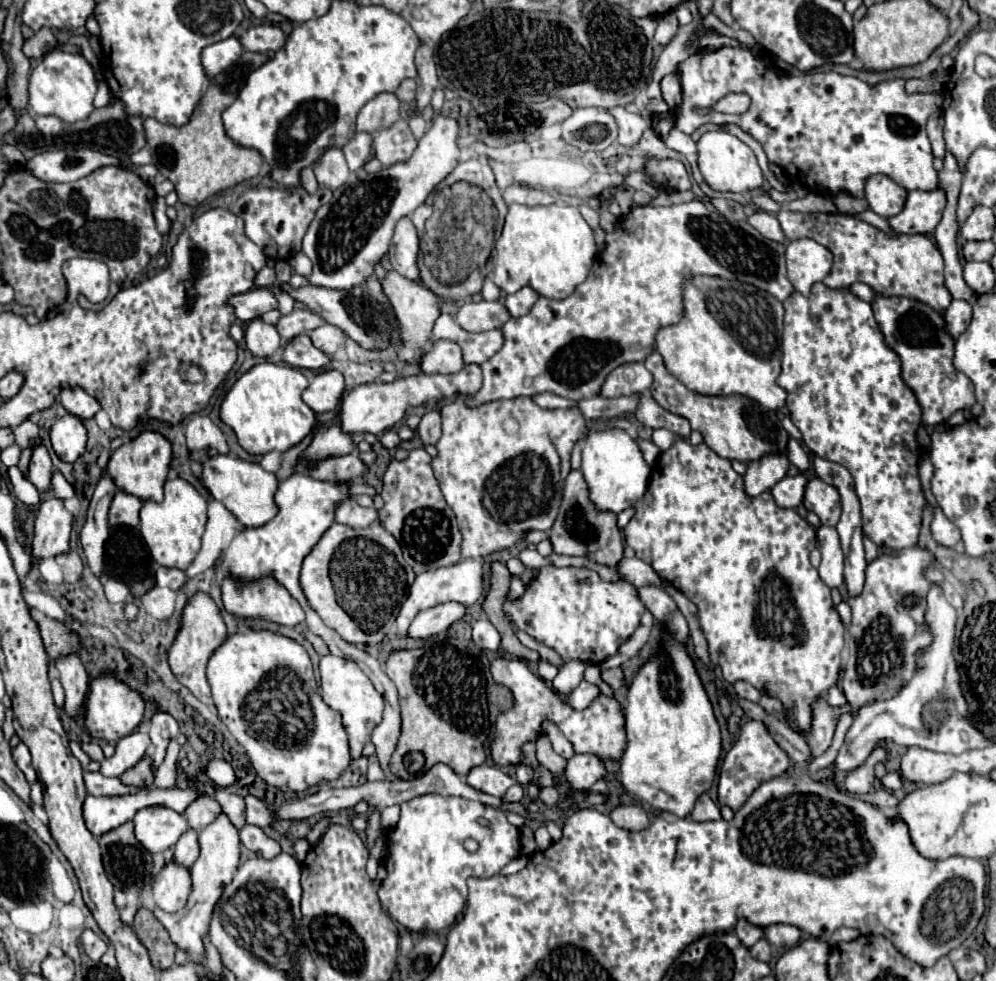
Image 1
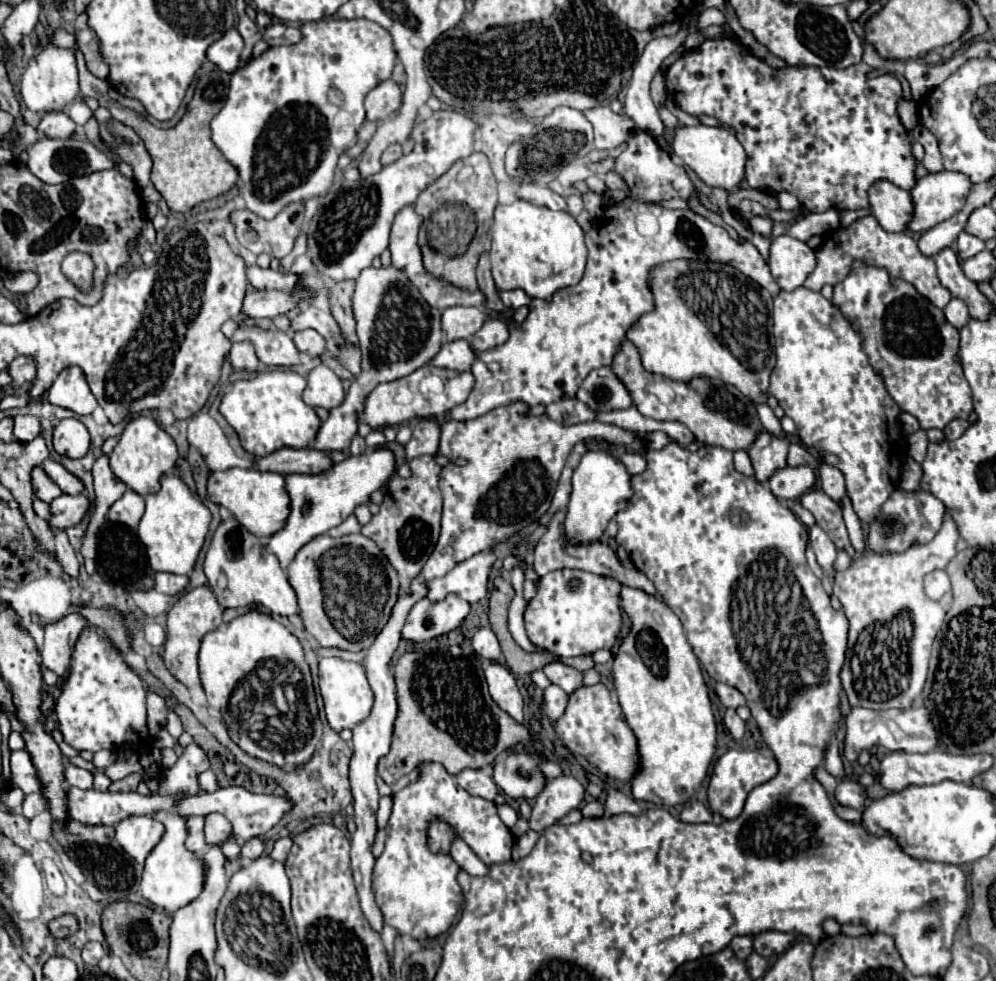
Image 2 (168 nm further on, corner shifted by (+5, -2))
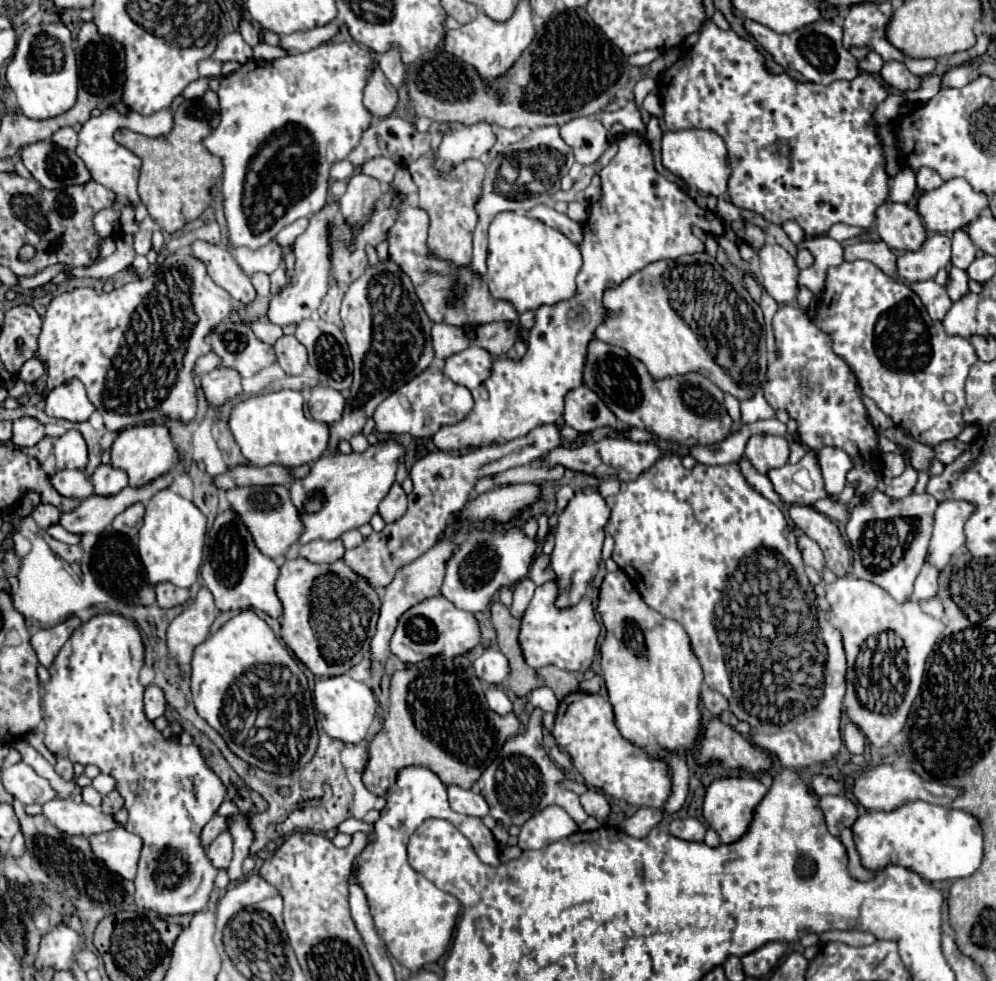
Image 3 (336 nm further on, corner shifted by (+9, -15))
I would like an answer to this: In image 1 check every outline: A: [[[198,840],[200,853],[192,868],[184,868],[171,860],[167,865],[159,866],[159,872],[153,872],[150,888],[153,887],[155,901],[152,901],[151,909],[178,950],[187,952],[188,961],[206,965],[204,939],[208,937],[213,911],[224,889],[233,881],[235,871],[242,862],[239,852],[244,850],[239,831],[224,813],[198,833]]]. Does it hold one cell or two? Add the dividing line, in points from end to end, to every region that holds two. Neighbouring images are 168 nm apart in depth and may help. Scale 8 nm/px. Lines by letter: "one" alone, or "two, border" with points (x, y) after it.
A: two, border (190, 869), (191, 890), (182, 908), (169, 912), (162, 910), (155, 904), (153, 905)

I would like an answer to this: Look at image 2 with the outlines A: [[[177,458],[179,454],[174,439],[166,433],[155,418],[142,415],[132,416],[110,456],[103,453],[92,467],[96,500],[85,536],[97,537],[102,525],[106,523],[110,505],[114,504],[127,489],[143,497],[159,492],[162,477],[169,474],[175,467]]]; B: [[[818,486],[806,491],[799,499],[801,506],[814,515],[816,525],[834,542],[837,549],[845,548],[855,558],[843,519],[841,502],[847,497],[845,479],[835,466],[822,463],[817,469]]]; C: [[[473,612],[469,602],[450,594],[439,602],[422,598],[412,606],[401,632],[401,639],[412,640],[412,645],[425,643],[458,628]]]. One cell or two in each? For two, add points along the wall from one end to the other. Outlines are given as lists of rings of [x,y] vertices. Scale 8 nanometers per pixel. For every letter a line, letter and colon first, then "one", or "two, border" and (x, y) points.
A: two, border (109, 456), (108, 465), (111, 472), (127, 488)
B: two, border (818, 485), (829, 495), (840, 505)
C: one

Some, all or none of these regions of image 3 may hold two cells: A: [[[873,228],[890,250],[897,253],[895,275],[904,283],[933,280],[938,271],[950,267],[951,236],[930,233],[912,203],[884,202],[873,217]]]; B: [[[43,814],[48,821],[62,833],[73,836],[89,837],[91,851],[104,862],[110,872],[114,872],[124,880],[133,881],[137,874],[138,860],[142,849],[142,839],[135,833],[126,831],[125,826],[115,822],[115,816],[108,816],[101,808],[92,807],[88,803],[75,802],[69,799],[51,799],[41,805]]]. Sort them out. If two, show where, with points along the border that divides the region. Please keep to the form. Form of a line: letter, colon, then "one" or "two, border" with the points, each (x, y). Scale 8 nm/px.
A: two, border (930, 233), (917, 250), (905, 250), (897, 253)
B: two, border (118, 826), (96, 832), (89, 837)

